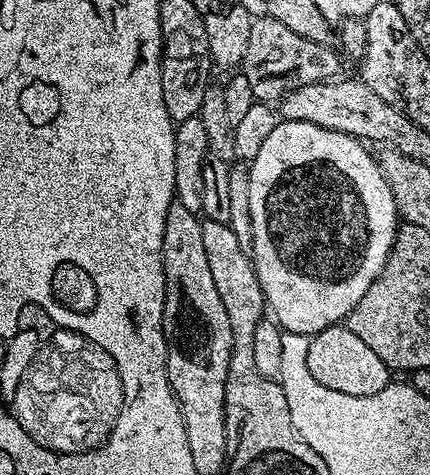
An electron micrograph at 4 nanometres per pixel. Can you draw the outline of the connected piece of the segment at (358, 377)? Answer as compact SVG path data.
M344 324L331 325L319 333L314 334L307 344L306 351L307 373L313 375L317 383L321 383L323 389L341 391L347 397L372 397L378 391L388 388L391 370L381 362L376 354L360 338L349 331Z

